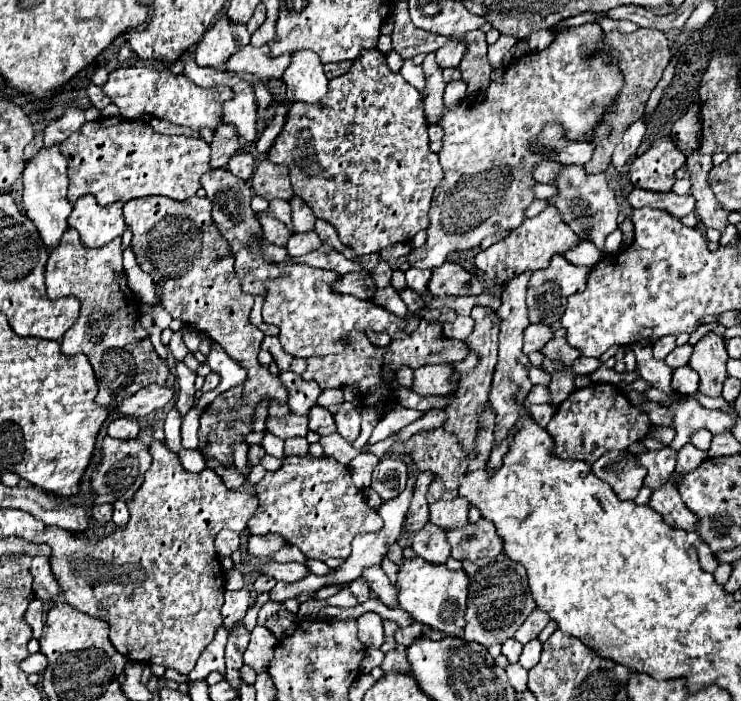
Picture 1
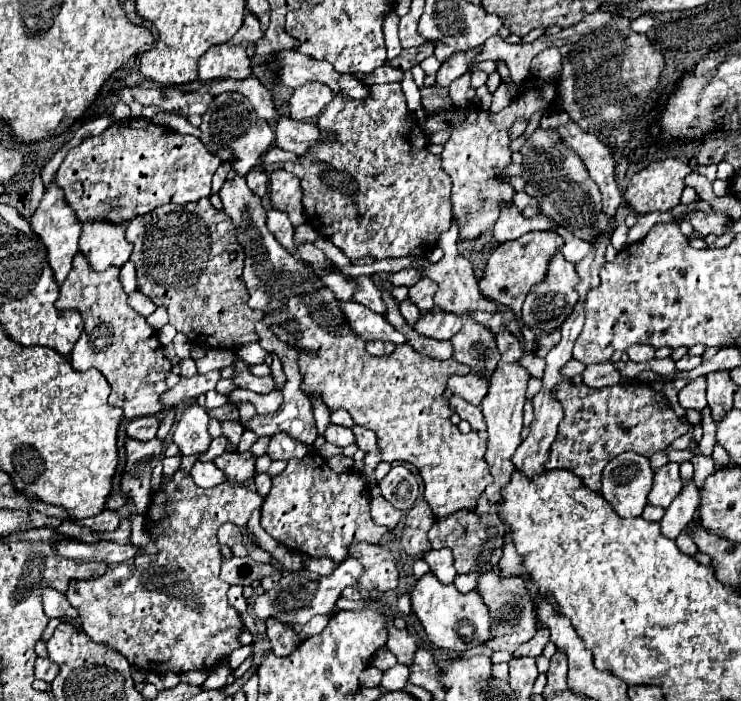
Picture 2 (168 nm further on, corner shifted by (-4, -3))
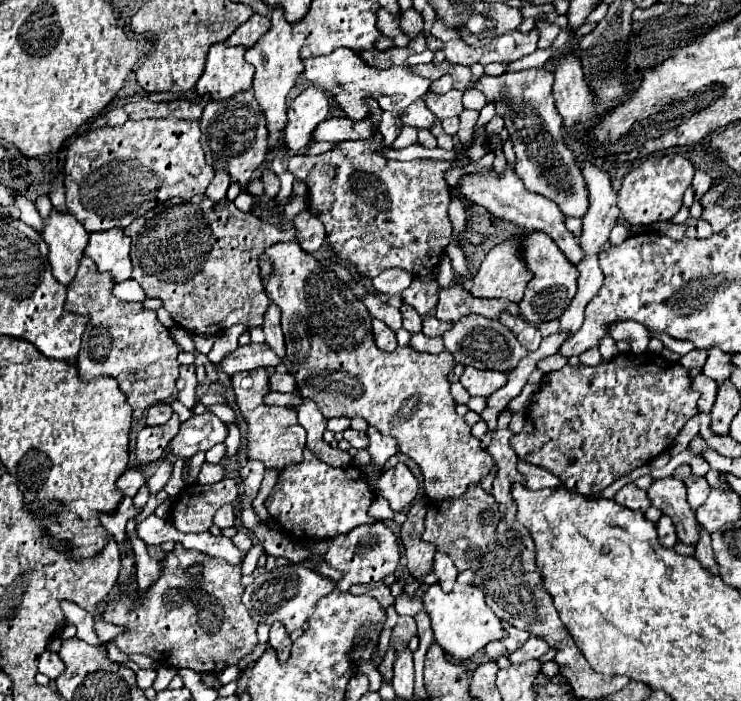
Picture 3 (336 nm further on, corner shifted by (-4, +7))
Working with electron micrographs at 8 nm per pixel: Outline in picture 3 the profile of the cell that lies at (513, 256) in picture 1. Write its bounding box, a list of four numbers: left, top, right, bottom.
[470,238,532,302]

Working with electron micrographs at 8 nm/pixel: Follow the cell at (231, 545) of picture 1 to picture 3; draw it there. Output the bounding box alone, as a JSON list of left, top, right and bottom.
[214,504,234,528]

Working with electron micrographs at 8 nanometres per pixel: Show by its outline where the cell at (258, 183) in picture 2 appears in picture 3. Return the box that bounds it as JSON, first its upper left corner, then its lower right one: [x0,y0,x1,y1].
[262,170,280,198]

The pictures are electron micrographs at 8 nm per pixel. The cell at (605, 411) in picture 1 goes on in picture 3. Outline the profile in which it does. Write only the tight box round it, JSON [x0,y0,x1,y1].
[512,352,700,494]

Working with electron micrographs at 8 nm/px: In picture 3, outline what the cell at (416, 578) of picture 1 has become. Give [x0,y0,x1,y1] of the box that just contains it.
[424,584,506,662]

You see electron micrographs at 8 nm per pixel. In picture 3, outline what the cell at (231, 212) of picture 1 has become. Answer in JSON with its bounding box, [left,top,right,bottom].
[264,242,494,500]

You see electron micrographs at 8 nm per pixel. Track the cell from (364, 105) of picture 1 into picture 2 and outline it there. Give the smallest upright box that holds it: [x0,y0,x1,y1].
[286,82,452,258]

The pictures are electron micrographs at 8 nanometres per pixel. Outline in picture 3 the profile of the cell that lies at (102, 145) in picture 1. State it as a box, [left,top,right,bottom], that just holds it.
[66,118,214,232]

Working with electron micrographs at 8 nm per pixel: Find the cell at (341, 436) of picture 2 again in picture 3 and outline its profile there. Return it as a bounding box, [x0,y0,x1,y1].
[344,430,368,450]

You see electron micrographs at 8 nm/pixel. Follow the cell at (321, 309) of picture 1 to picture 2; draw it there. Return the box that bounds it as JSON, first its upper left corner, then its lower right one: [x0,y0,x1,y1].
[340,302,406,344]

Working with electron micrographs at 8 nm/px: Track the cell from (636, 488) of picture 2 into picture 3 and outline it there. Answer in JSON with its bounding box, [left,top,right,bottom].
[614,484,650,512]

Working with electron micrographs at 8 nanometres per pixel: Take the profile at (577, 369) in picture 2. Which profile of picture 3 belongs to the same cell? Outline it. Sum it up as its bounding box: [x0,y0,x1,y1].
[536,354,568,374]

